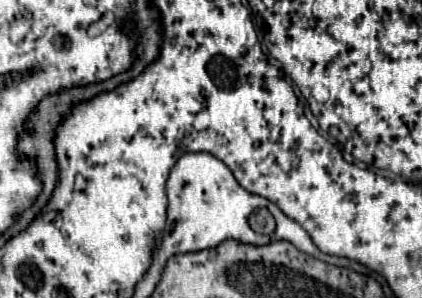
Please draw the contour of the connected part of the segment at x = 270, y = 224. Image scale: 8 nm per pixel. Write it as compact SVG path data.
M262 207L262 209L256 209L250 217L248 217L248 223L250 227L256 231L256 233L262 233L262 235L272 235L272 231L276 229L276 221L272 217L272 213Z

